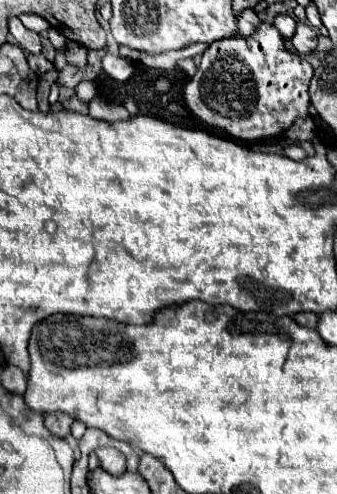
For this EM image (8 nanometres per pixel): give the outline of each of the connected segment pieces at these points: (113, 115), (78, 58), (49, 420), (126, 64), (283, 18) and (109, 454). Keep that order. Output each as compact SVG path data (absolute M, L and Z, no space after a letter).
M94 99L94 101L90 101L90 117L110 123L110 121L124 121L130 117L130 113L122 105L114 105L114 103Z
M70 42L67 47L68 51L64 51L64 55L60 55L60 51L56 53L56 61L54 61L56 71L60 71L64 65L73 65L78 69L84 68L87 64L88 50L74 42Z
M54 413L54 415L44 417L44 425L50 429L50 433L54 433L58 437L66 437L70 433L72 421L74 419L70 415L64 415L64 413Z
M110 53L104 55L102 67L116 81L126 81L134 73L134 67L132 67L132 63L128 59L124 59L120 55L110 55Z
M276 15L274 27L280 31L280 35L282 35L284 39L292 39L294 29L296 29L296 21L294 21L290 15Z
M98 447L96 455L100 459L100 465L112 473L112 475L122 475L126 471L126 455L120 453L114 447Z

